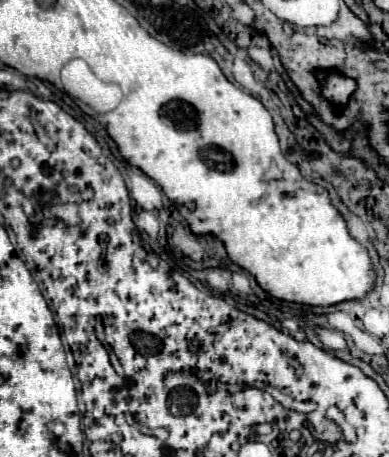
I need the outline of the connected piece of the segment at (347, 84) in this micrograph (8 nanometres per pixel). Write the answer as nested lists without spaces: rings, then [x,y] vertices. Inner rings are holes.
[[[325,75],[325,97],[333,103],[347,103],[349,95],[355,91],[353,79],[345,79],[343,75]]]

